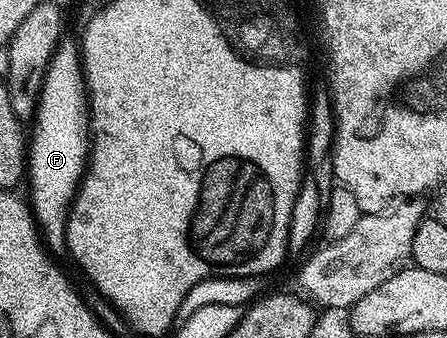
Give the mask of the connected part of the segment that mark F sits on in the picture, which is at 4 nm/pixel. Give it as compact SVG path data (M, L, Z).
M69 38L59 43L44 78L42 97L28 144L28 184L35 221L45 247L55 257L66 256L66 219L88 164L88 89L80 48Z

